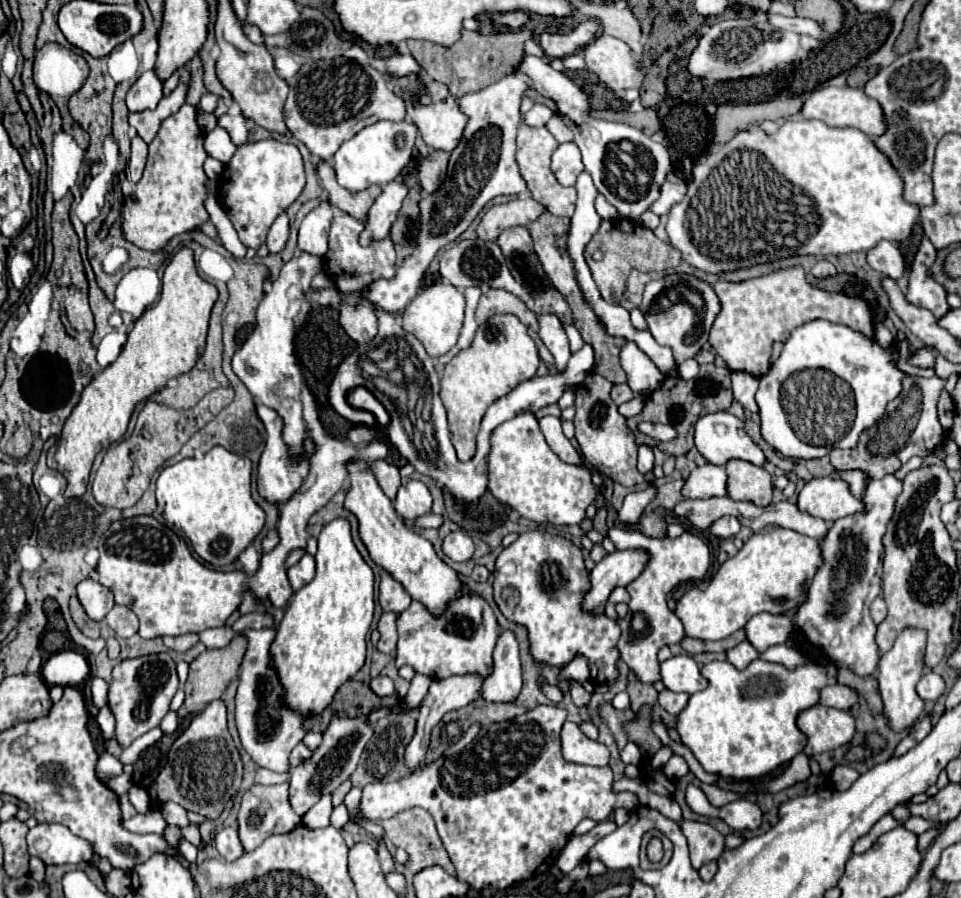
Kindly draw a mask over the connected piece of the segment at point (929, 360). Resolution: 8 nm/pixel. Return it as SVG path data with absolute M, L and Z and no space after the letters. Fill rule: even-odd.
M924 345L908 355L908 363L916 365L916 367L934 367L936 353L934 353L934 349L930 349L930 345Z

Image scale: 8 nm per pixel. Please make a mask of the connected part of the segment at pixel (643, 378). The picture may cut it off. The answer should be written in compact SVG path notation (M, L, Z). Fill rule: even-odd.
M626 341L626 345L620 351L620 361L622 361L622 369L628 375L628 385L634 393L648 395L662 385L664 375L650 361L650 357L642 353L638 345L634 345L634 341Z

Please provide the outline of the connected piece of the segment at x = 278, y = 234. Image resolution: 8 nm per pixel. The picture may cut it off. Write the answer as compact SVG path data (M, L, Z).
M282 213L270 227L270 233L268 233L268 239L266 239L266 245L270 249L270 253L280 253L284 249L288 241L288 217L286 213Z

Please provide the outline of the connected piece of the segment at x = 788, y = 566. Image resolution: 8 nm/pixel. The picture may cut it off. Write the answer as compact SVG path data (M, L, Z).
M774 527L766 533L752 535L734 557L720 565L716 577L710 579L704 591L686 591L676 603L674 613L682 621L686 637L718 641L742 629L756 613L768 611L778 615L802 603L806 593L800 591L800 585L810 583L820 565L820 543L816 539L800 535L792 529Z

